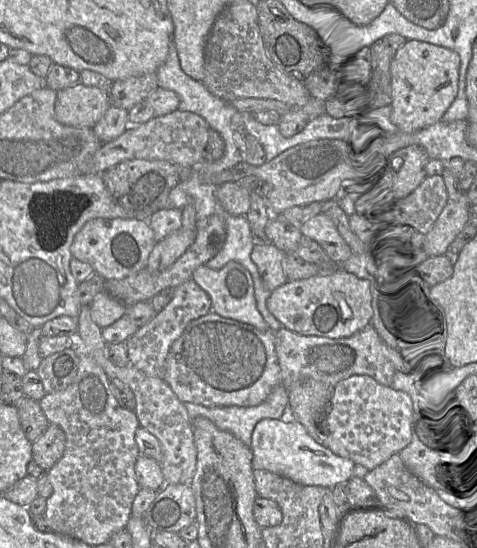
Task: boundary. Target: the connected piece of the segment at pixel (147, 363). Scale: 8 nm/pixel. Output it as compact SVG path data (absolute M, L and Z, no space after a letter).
M192 279L175 287L173 299L169 304L153 319L139 327L125 342L132 367L147 376L164 379L165 361L173 342L180 337L188 323L206 315L211 310L210 297Z

